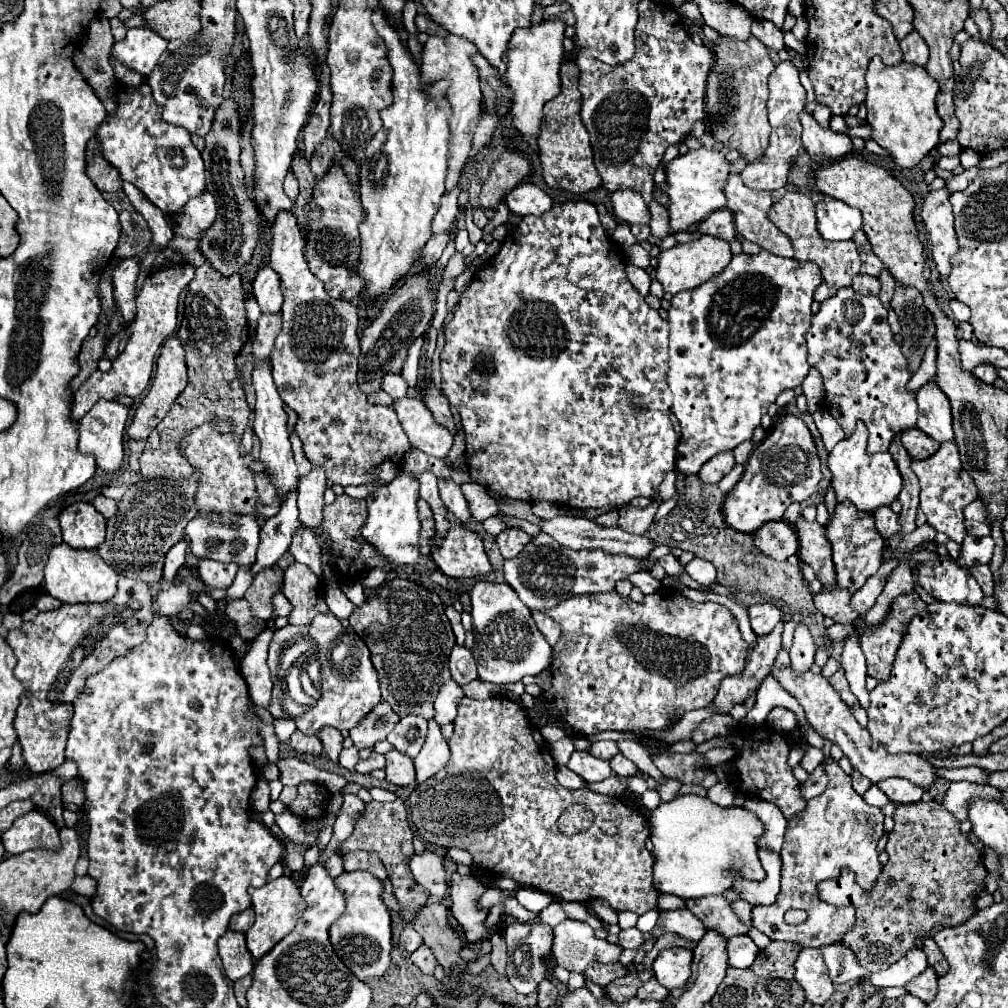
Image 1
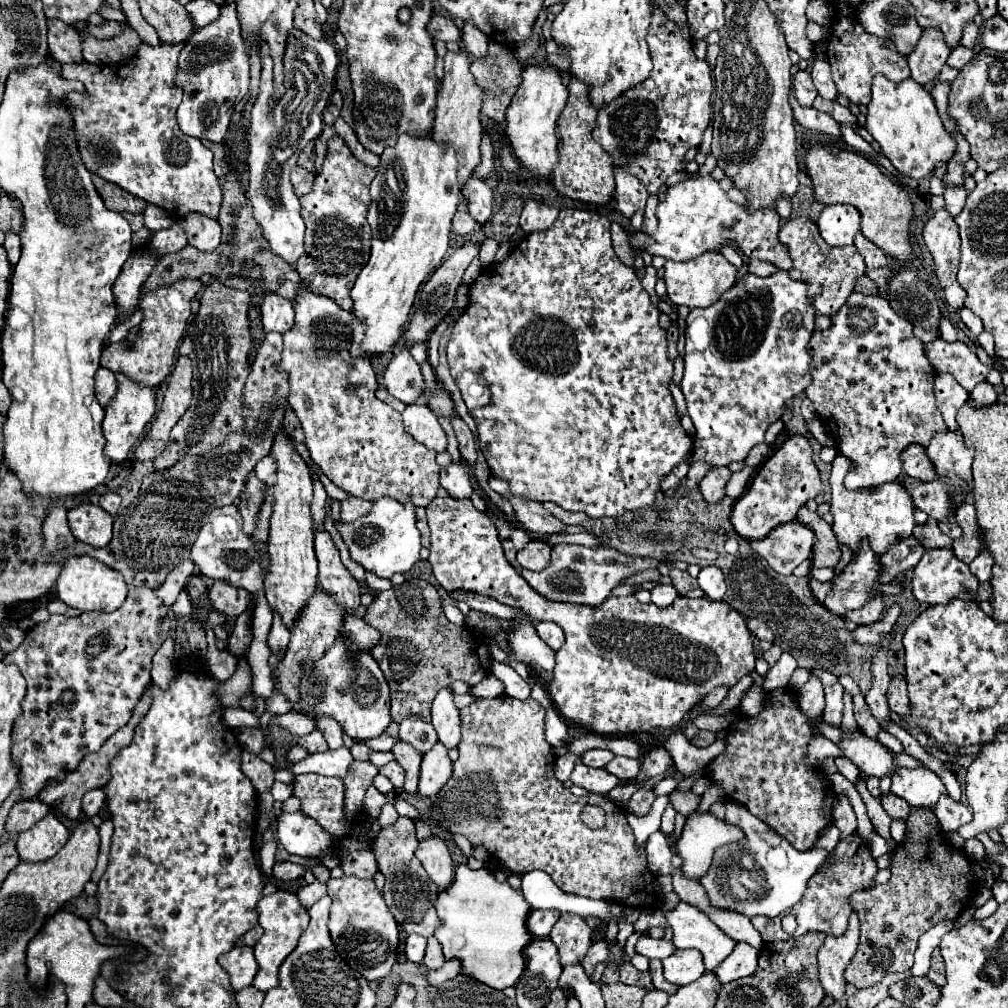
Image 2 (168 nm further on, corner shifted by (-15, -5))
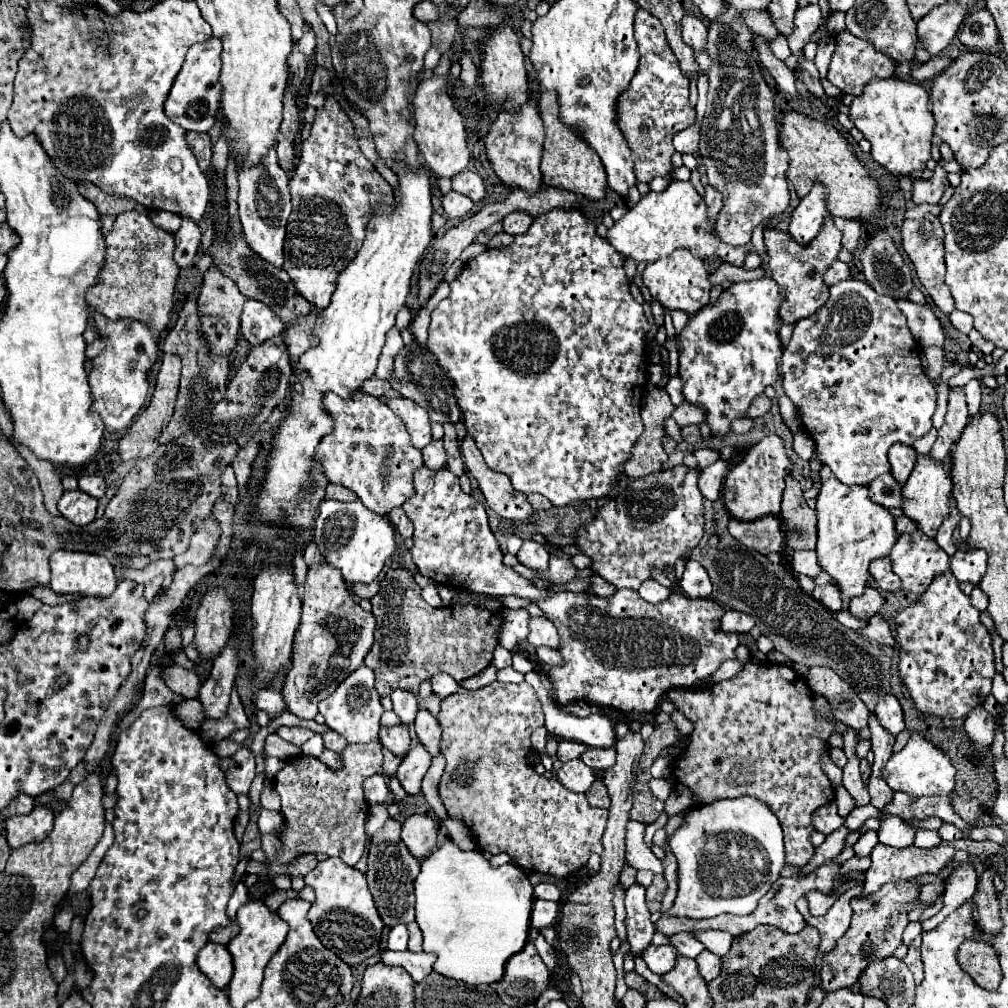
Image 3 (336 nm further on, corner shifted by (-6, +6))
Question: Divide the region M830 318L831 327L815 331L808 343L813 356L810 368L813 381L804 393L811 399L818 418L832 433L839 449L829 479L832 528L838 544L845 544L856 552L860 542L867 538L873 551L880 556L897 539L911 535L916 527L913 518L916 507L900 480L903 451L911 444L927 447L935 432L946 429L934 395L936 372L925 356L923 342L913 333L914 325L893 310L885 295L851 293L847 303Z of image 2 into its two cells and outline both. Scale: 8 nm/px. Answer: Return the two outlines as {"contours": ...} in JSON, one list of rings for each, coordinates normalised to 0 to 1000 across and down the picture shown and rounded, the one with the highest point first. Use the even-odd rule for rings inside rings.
{"contours":[[[[851,290],[844,291],[842,297],[840,297],[840,301],[833,305],[832,309],[828,310],[823,315],[825,319],[824,324],[816,328],[809,328],[802,340],[802,347],[805,349],[805,353],[807,353],[804,365],[807,378],[798,390],[800,394],[805,396],[812,415],[818,420],[820,426],[825,430],[830,445],[832,445],[832,450],[838,451],[838,453],[844,455],[844,458],[846,458],[845,466],[841,468],[837,477],[838,483],[845,486],[871,483],[875,479],[893,474],[896,462],[895,449],[902,441],[912,440],[920,443],[928,429],[938,426],[938,417],[936,417],[930,405],[929,394],[927,392],[929,369],[922,356],[918,353],[916,339],[909,336],[906,330],[907,322],[886,308],[878,293],[860,294]]],[[[830,451],[825,459],[823,469],[824,492],[823,508],[826,510],[825,524],[831,540],[838,540],[847,548],[852,546],[853,538],[861,535],[866,547],[876,551],[881,543],[890,535],[899,534],[909,523],[907,505],[909,504],[904,490],[894,478],[893,474],[875,479],[871,483],[859,485],[842,485],[837,477],[841,468],[844,468],[846,458],[838,451]]]]}

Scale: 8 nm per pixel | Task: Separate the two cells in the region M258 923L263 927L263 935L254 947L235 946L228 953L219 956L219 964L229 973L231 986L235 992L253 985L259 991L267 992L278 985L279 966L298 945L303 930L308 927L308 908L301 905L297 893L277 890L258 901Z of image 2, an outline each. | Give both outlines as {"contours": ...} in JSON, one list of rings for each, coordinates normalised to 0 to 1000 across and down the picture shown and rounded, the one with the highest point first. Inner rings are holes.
{"contours":[[[[275,883],[274,886],[262,889],[256,894],[256,916],[261,920],[261,928],[252,938],[252,947],[255,952],[256,962],[251,973],[251,979],[257,983],[265,984],[276,977],[277,958],[287,945],[296,938],[301,923],[306,920],[308,911],[306,901],[299,898],[295,886]]],[[[233,938],[226,945],[217,948],[216,953],[227,965],[229,978],[233,984],[251,976],[256,962],[251,939]]]]}

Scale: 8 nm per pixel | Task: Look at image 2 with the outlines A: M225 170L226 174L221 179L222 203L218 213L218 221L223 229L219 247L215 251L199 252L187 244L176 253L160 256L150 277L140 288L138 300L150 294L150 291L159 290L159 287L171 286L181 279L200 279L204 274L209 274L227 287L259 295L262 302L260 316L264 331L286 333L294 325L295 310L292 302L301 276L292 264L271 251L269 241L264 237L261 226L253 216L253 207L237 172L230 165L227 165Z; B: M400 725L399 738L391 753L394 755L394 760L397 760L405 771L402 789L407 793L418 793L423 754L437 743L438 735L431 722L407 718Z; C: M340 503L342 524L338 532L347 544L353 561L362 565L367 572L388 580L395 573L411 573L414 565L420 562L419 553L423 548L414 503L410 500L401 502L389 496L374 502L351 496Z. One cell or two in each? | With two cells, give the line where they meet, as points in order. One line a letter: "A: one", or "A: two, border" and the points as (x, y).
A: two, border (261, 297), (266, 292), (273, 291), (292, 301)
B: two, border (398, 740), (408, 742), (422, 754)
C: two, border (373, 502), (368, 512), (362, 517), (356, 518), (352, 522), (342, 522)

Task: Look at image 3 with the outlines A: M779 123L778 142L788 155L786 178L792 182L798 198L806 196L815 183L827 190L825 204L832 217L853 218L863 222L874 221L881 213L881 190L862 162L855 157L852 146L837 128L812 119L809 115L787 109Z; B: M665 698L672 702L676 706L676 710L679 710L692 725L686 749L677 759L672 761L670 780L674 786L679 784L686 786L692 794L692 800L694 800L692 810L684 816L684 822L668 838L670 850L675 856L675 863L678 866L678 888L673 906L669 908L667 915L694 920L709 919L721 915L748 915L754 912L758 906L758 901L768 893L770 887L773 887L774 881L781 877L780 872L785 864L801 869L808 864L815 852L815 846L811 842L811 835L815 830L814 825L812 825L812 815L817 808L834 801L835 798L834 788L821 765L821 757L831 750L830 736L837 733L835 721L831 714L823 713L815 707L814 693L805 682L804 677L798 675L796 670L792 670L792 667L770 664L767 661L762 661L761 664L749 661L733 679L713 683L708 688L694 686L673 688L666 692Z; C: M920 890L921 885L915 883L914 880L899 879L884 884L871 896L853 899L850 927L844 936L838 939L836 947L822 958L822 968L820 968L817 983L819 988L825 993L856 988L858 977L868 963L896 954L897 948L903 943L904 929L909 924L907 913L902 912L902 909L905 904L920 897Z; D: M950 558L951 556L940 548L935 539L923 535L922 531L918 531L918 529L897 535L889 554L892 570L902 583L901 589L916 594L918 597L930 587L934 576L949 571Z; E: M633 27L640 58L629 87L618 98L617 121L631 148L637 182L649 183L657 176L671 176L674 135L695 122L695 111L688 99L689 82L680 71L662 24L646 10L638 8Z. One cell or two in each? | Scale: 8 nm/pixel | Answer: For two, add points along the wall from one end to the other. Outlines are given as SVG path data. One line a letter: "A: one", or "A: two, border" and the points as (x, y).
A: one
B: two, border (693, 807), (726, 797), (746, 794), (758, 797), (779, 822), (785, 863)
C: one
D: one
E: one

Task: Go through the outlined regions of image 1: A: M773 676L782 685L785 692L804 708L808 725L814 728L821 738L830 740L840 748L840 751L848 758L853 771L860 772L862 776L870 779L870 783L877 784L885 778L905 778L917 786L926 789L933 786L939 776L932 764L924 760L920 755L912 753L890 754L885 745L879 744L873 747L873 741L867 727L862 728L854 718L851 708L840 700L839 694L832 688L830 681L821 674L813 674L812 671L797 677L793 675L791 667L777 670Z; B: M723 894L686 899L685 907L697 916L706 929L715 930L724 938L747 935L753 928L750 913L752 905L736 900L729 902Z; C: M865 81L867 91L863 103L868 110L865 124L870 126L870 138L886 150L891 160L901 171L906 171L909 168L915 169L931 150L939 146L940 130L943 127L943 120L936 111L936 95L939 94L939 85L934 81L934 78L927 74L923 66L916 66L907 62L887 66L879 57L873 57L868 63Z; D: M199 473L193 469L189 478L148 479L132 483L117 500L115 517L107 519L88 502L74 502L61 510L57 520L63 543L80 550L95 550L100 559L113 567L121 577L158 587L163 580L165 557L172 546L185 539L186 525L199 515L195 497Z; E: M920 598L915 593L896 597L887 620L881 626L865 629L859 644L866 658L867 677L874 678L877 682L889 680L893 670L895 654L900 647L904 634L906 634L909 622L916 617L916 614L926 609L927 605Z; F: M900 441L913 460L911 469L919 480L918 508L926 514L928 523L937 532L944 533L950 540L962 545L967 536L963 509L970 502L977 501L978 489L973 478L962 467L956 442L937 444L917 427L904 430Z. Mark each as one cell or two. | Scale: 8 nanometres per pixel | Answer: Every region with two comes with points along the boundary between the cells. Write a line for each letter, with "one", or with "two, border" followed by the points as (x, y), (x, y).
A: one
B: two, border (732, 902), (733, 912), (749, 929)
C: one
D: two, border (107, 519), (105, 522), (105, 537), (95, 549)
E: one
F: two, border (941, 445), (927, 457), (913, 461)

